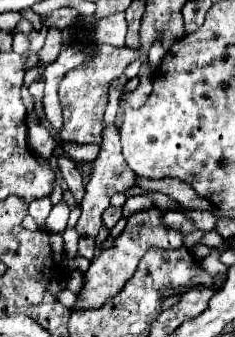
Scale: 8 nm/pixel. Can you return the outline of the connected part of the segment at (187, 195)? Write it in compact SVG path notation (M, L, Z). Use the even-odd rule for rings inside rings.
M137 177L137 187L143 191L159 191L169 197L173 197L181 207L187 209L199 209L199 211L211 211L211 203L205 201L201 195L197 195L187 183L179 179L145 179Z

